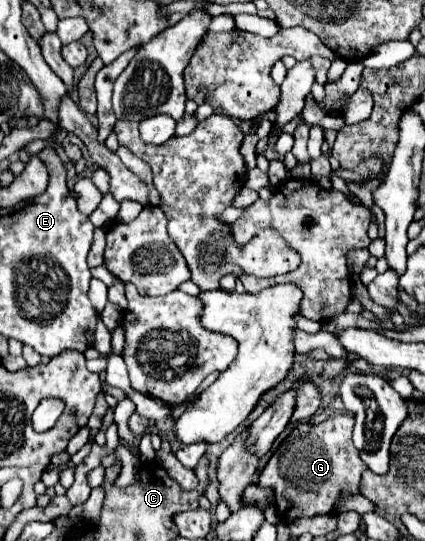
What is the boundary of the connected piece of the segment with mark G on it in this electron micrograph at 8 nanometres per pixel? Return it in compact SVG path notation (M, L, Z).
M345 413L317 425L297 425L281 447L271 455L259 475L261 487L273 487L277 511L283 523L299 517L315 517L335 513L335 501L343 491L359 493L361 473L367 469L353 441L353 417Z

